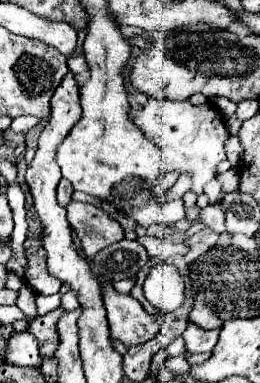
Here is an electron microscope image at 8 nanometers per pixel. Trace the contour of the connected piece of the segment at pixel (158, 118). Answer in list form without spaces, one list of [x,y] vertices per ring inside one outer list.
[[[148,98],[144,108],[136,114],[134,122],[162,150],[166,158],[166,170],[188,172],[192,176],[192,190],[200,188],[196,192],[202,192],[204,184],[218,176],[216,166],[226,158],[224,140],[230,134],[224,126],[224,116],[212,104],[192,106],[190,102],[170,102],[160,98]]]

